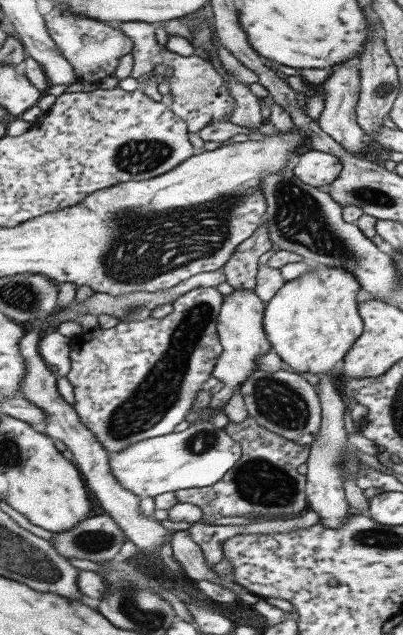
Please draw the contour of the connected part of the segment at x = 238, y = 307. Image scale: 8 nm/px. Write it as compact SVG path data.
M234 289L231 295L223 298L218 316L216 317L216 332L222 351L216 359L210 376L216 377L224 386L210 397L208 407L220 407L231 397L245 378L255 370L259 370L254 362L256 357L266 354L270 349L269 342L262 328L264 303L253 291Z

